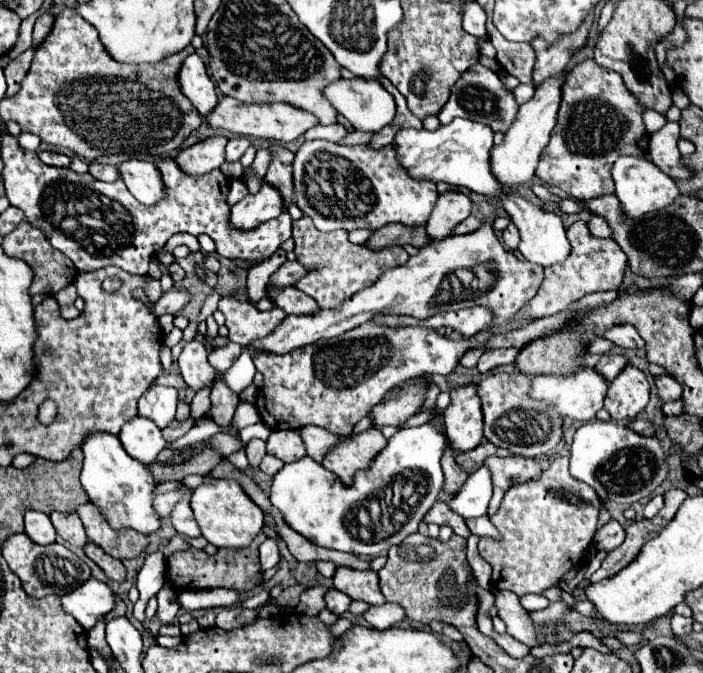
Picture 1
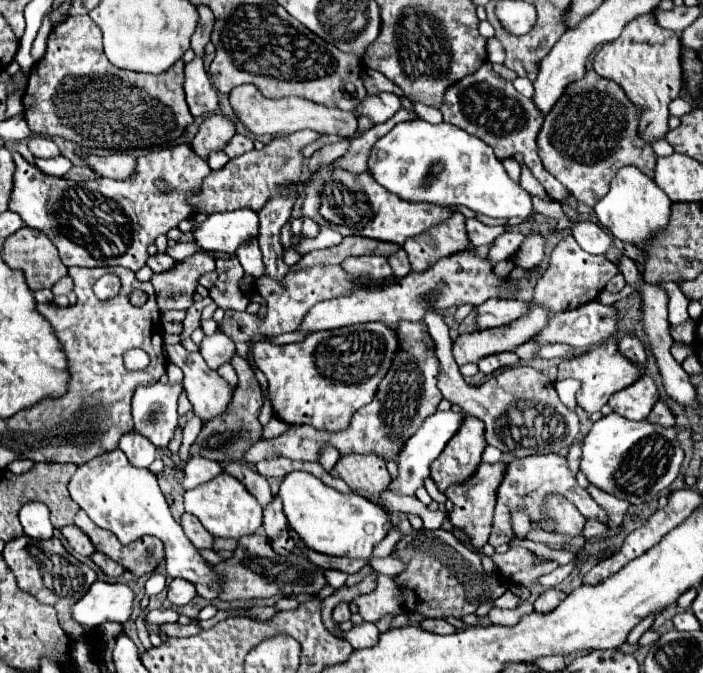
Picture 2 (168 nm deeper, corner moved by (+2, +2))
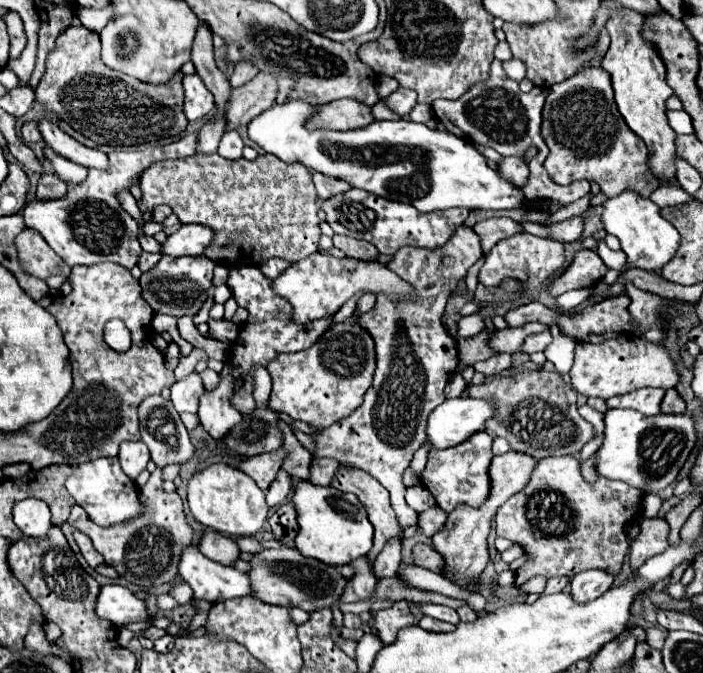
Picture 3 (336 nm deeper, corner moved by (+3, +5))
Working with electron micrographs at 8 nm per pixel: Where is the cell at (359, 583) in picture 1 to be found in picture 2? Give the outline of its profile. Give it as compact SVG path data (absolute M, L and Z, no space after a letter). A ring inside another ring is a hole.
M378 573L378 581L374 587L374 593L366 593L362 597L354 597L354 603L358 605L358 613L364 621L376 623L380 617L388 613L402 613L402 597L396 587L396 583L388 575Z

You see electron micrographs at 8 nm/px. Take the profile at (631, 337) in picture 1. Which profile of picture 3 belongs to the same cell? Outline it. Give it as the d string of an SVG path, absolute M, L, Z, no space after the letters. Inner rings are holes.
M547 330L547 332L541 332L541 334L535 334L535 336L525 338L525 342L521 344L521 350L519 352L525 352L525 354L543 352L549 342L551 342L551 332Z

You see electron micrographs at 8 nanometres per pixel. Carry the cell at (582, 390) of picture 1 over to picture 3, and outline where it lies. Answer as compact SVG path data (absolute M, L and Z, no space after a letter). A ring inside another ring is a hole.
M621 336L611 338L601 344L587 344L577 342L575 348L575 364L569 370L571 386L585 396L597 396L597 398L611 398L625 392L633 392L645 386L653 388L675 388L679 384L679 372L675 368L673 358L669 356L669 350L659 344L645 342L645 338L635 336Z

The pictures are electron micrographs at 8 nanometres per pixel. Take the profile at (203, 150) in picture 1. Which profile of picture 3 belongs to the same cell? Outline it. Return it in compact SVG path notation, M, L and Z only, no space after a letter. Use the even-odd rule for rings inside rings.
M259 72L245 86L233 88L227 106L227 130L247 126L257 114L271 108L277 100L277 80L271 74Z

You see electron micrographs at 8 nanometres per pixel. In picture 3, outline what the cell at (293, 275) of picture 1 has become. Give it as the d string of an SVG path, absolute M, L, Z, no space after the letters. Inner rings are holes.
M333 236L333 244L335 244L335 248L343 250L349 258L375 260L379 256L377 248L365 240L357 240L357 238L349 238L349 236Z

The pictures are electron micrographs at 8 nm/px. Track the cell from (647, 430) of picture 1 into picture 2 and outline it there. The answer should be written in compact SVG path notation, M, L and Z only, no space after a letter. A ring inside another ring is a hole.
M658 401L656 405L654 405L654 409L650 411L650 415L646 417L650 423L654 423L654 425L662 425L662 427L672 427L674 425L674 415L670 413L670 409L662 403L662 401Z

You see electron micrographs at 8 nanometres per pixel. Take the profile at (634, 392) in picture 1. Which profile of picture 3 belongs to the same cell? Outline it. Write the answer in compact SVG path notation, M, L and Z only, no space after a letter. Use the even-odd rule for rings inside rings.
M641 388L623 396L613 396L607 400L607 408L633 408L645 416L657 416L661 410L665 390L661 388Z

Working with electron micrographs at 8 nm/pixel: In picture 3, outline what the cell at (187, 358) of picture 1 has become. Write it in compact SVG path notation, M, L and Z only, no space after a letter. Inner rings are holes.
M225 368L217 390L205 392L201 396L199 420L201 420L201 426L205 428L205 432L213 440L225 438L225 434L229 434L229 430L233 426L237 426L237 422L241 422L241 418L243 418L231 406L231 400L229 400L231 398L231 388L233 388L233 384L231 384L231 378L229 378L229 370Z

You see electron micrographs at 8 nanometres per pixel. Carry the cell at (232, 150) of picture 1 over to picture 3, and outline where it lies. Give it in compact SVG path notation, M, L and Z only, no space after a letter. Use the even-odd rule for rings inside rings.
M229 130L223 134L221 144L219 144L219 154L227 160L239 160L243 150L243 140L235 130Z

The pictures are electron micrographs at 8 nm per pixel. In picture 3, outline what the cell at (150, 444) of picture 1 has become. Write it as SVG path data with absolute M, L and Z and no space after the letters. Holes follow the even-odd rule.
M123 442L119 450L119 462L129 478L137 478L149 464L149 450L143 442Z

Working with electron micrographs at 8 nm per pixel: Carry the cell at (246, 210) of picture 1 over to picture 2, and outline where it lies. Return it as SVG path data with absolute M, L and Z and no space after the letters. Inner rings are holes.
M252 209L212 213L194 233L202 249L226 253L234 253L242 243L254 237L258 237L258 213Z

